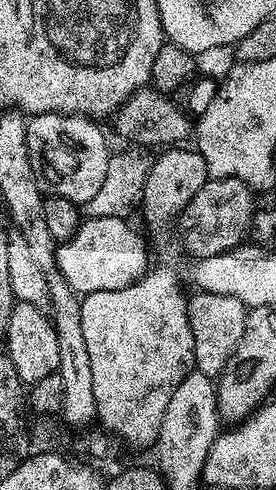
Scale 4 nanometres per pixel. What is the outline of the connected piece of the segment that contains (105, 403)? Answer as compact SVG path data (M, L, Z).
M179 247L155 249L154 256L157 264L151 267L150 271L137 280L134 284L124 286L120 290L100 290L85 293L81 297L82 309L80 310L80 326L84 326L84 343L88 346L88 358L92 362L92 394L96 398L96 420L100 425L103 424L108 431L114 436L119 436L126 444L131 444L134 448L150 448L153 449L158 442L160 434L160 426L164 422L164 413L168 410L169 400L172 394L176 392L180 382L184 382L184 378L192 371L195 371L195 344L192 326L189 324L189 310L187 308L187 293L182 293L179 285L178 272L180 266L178 258L182 255Z

